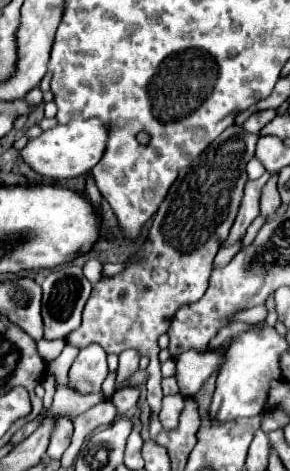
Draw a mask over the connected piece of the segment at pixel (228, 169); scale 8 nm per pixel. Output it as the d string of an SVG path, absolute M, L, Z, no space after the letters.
M234 124L178 174L168 196L154 214L152 228L148 230L148 238L142 248L128 260L126 268L118 276L94 284L80 328L68 334L68 344L76 348L96 342L112 354L136 348L142 356L150 356L146 399L152 410L149 420L152 440L162 430L158 414L164 398L158 336L168 332L172 316L176 316L184 304L198 302L208 290L212 260L220 244L228 238L238 214L244 184L248 182L246 164L254 156L258 138L260 134L244 132L242 126Z

